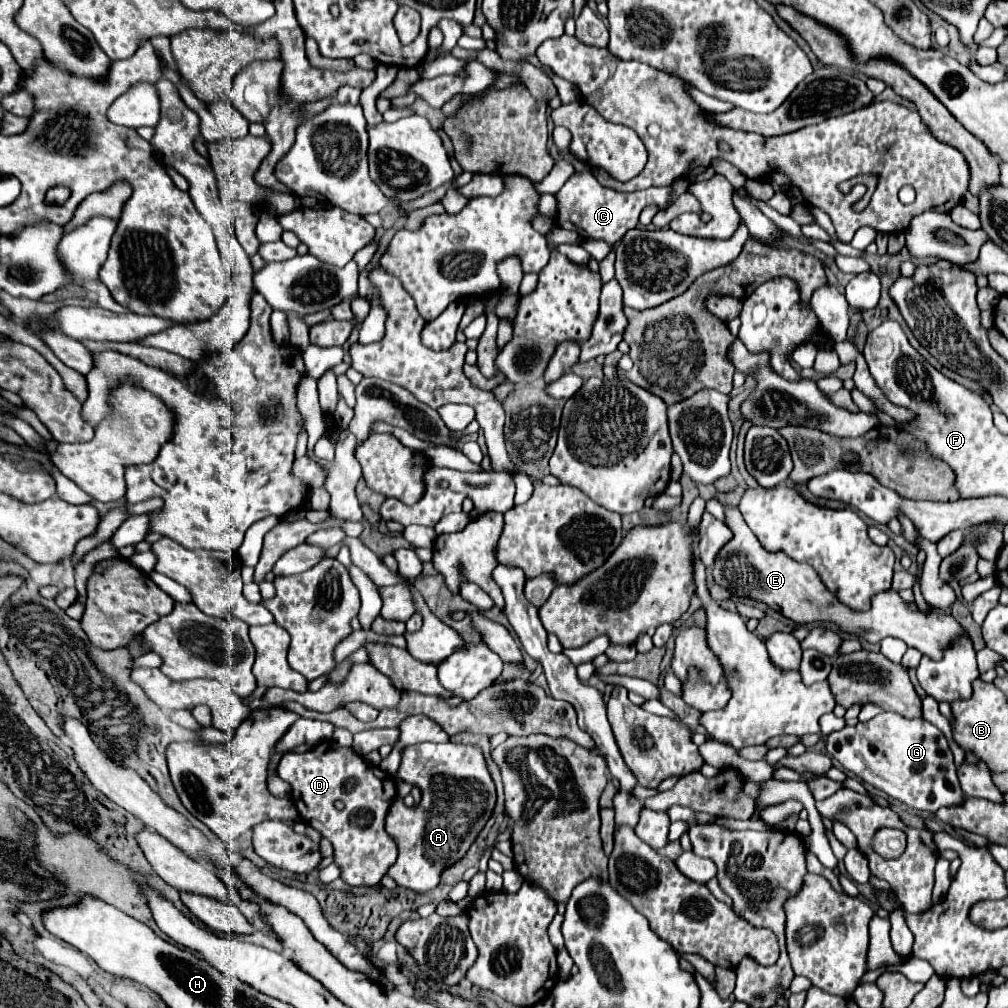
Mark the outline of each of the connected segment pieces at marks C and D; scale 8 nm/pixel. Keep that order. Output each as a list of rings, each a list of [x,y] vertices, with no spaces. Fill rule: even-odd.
[[[590,171],[576,173],[572,175],[564,187],[554,195],[556,197],[556,223],[562,229],[576,231],[582,239],[600,239],[610,245],[622,239],[622,235],[636,227],[638,215],[644,207],[648,205],[658,205],[658,207],[668,207],[672,195],[672,185],[666,187],[654,187],[654,189],[642,189],[634,193],[618,193],[614,189],[602,187],[596,177]]]
[[[332,739],[318,743],[306,753],[286,753],[280,759],[278,775],[292,785],[292,801],[302,819],[310,823],[314,829],[318,829],[332,843],[334,863],[340,867],[342,881],[346,881],[348,885],[368,885],[368,887],[378,885],[386,873],[386,867],[390,867],[398,857],[396,843],[384,831],[384,817],[396,795],[392,775],[384,773],[376,765],[366,763],[360,755],[356,755],[346,747],[340,747]],[[336,801],[342,801],[344,809],[336,809],[334,805]]]

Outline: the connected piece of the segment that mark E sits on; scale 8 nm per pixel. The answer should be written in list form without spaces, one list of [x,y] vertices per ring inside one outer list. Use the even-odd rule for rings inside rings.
[[[726,505],[724,515],[726,515],[726,527],[730,527],[732,531],[732,539],[718,551],[714,567],[712,567],[712,577],[714,577],[714,583],[722,585],[730,595],[762,601],[764,605],[782,613],[784,617],[792,619],[798,625],[832,623],[842,633],[856,635],[858,639],[866,639],[868,643],[878,643],[880,639],[892,635],[892,637],[902,639],[908,647],[916,647],[920,653],[934,657],[934,659],[942,657],[942,653],[958,637],[962,637],[962,633],[966,633],[964,627],[952,615],[944,615],[942,611],[924,615],[918,611],[916,603],[902,601],[902,597],[894,589],[886,593],[878,593],[872,599],[870,611],[866,613],[854,611],[842,605],[824,587],[824,583],[820,581],[820,577],[816,575],[816,571],[810,565],[798,563],[792,557],[786,557],[786,553],[782,551],[764,549],[758,537],[744,523],[736,505]]]

